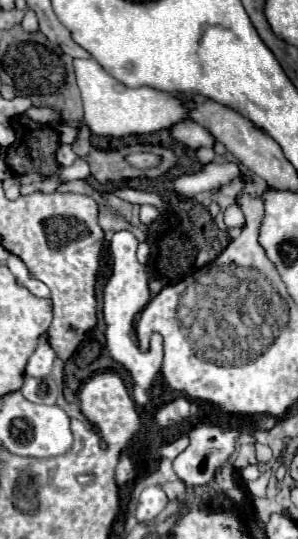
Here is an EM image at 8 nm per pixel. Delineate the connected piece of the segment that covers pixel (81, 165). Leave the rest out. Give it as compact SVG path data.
M77 158L77 160L73 162L73 166L69 166L69 168L61 168L61 176L63 176L65 180L87 178L87 176L89 176L89 166L87 166L87 162L85 162L83 158Z

